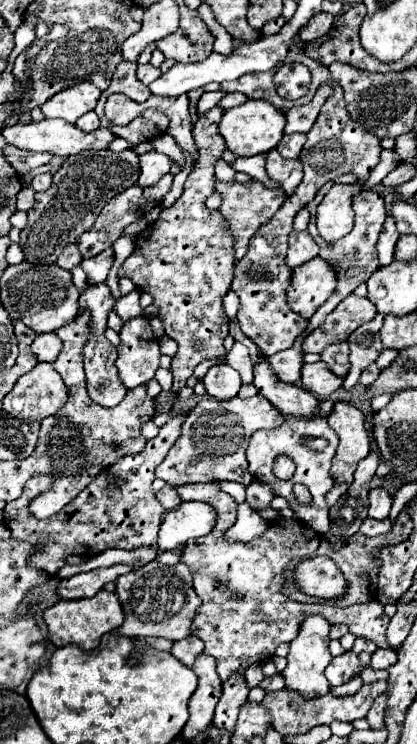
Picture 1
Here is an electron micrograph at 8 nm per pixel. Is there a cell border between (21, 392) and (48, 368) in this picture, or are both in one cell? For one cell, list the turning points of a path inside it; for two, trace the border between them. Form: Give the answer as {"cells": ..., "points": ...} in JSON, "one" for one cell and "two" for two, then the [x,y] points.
{"cells":"one","points":[[29,379]]}

